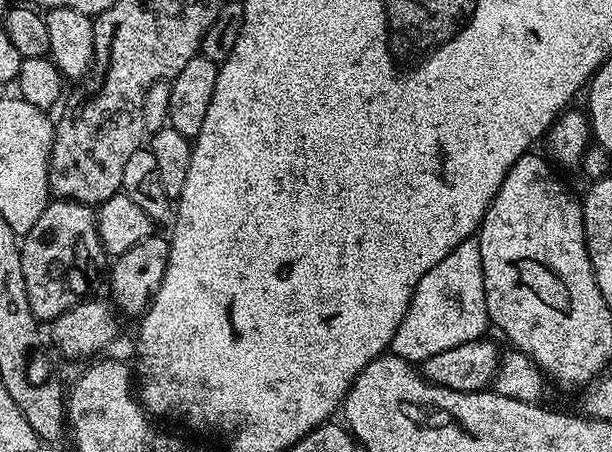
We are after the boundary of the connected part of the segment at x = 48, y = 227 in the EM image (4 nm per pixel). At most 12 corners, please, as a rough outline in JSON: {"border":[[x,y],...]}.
{"border":[[55,199],[22,234],[35,320],[88,296],[105,257],[96,210]]}

